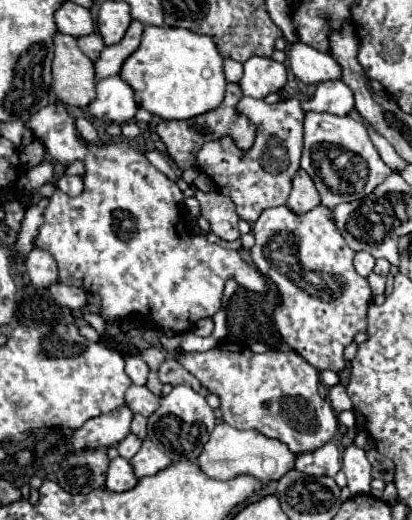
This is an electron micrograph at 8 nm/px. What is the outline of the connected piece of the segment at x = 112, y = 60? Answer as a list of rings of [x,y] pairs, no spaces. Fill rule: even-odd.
[[[131,21],[123,41],[119,45],[111,45],[111,47],[105,47],[99,61],[95,63],[95,75],[97,79],[103,79],[103,77],[111,77],[111,75],[117,75],[125,63],[125,59],[135,53],[135,49],[139,47],[141,43],[141,37],[143,37],[143,29],[145,25],[141,21]]]

